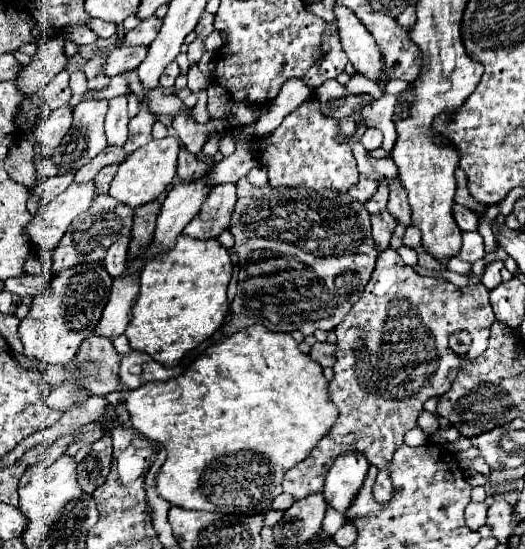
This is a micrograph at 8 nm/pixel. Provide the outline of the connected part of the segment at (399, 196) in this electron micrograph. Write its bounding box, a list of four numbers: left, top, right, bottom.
[387,180,411,226]

